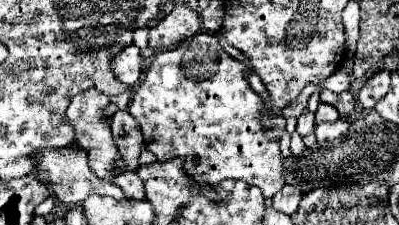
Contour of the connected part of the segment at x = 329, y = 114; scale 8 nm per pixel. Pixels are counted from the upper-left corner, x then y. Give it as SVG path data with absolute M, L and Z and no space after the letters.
M319 103L317 111L315 111L315 123L317 123L317 125L319 125L319 123L323 123L323 121L333 123L333 121L337 121L337 119L339 119L339 113L337 113L337 109L335 109L335 107L325 105L325 103Z

